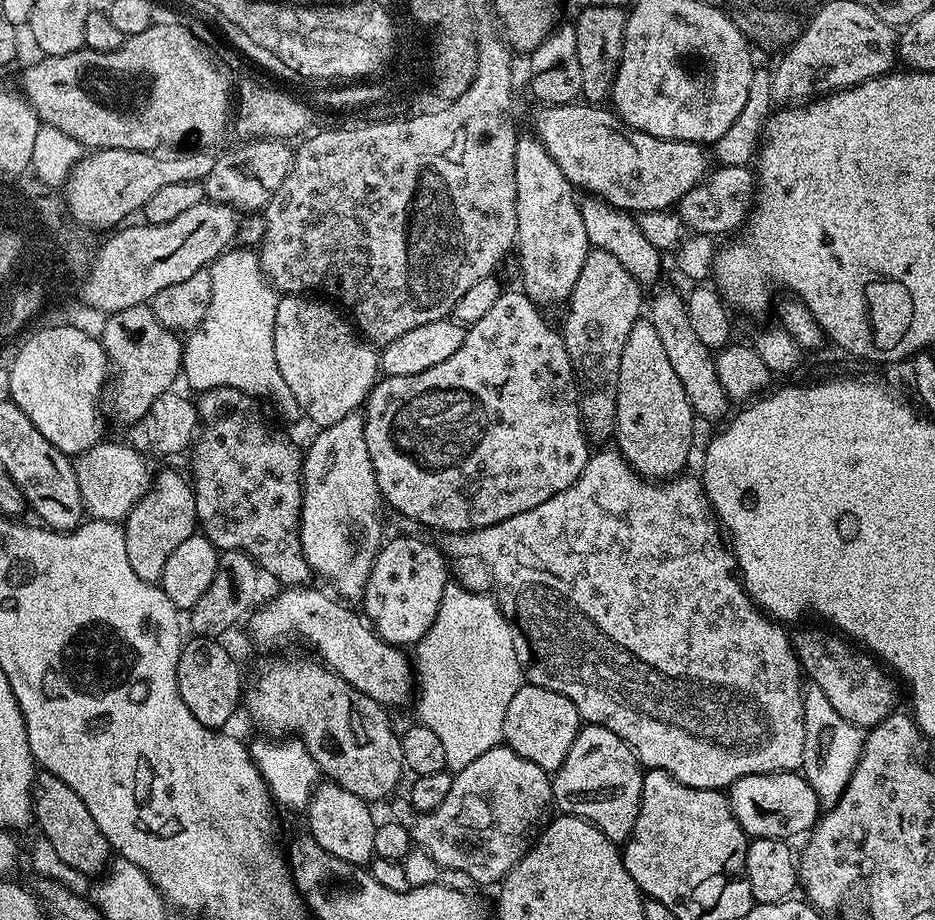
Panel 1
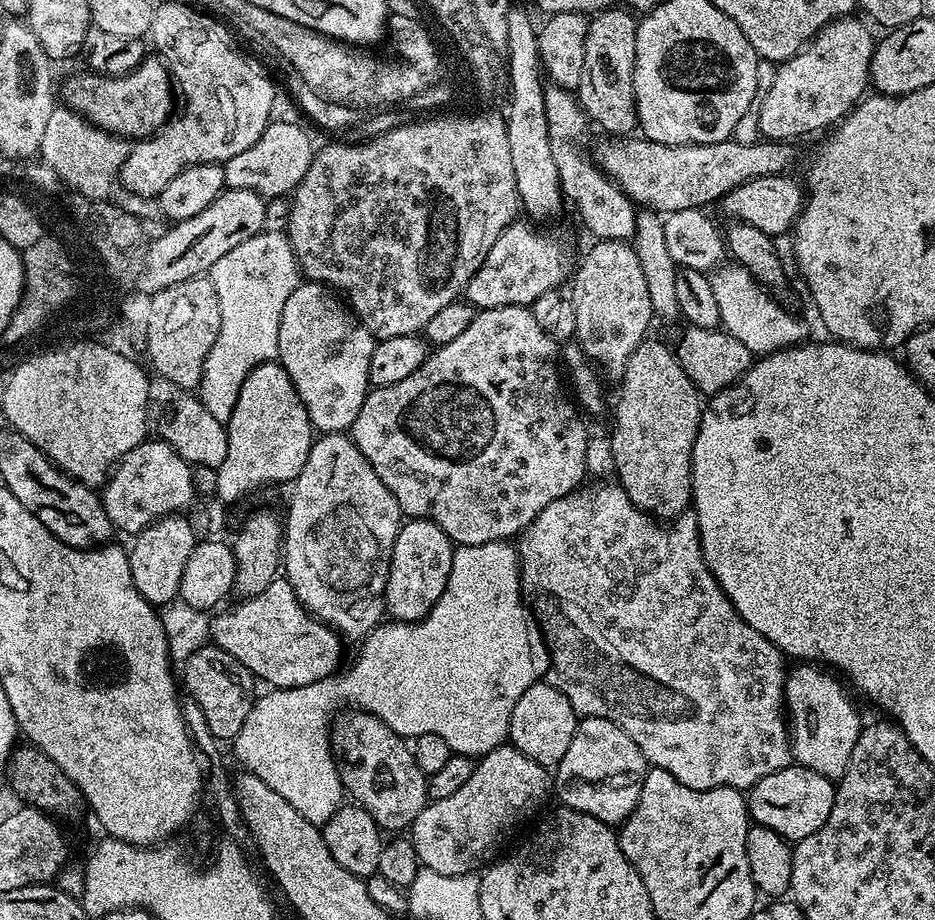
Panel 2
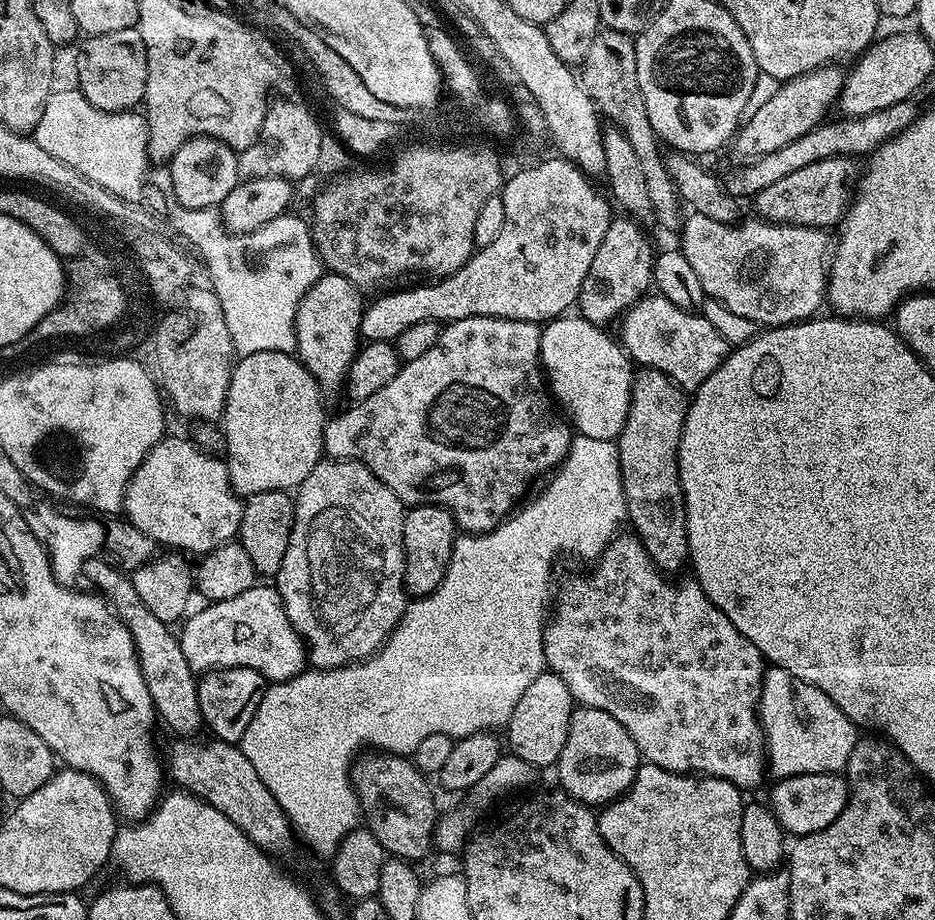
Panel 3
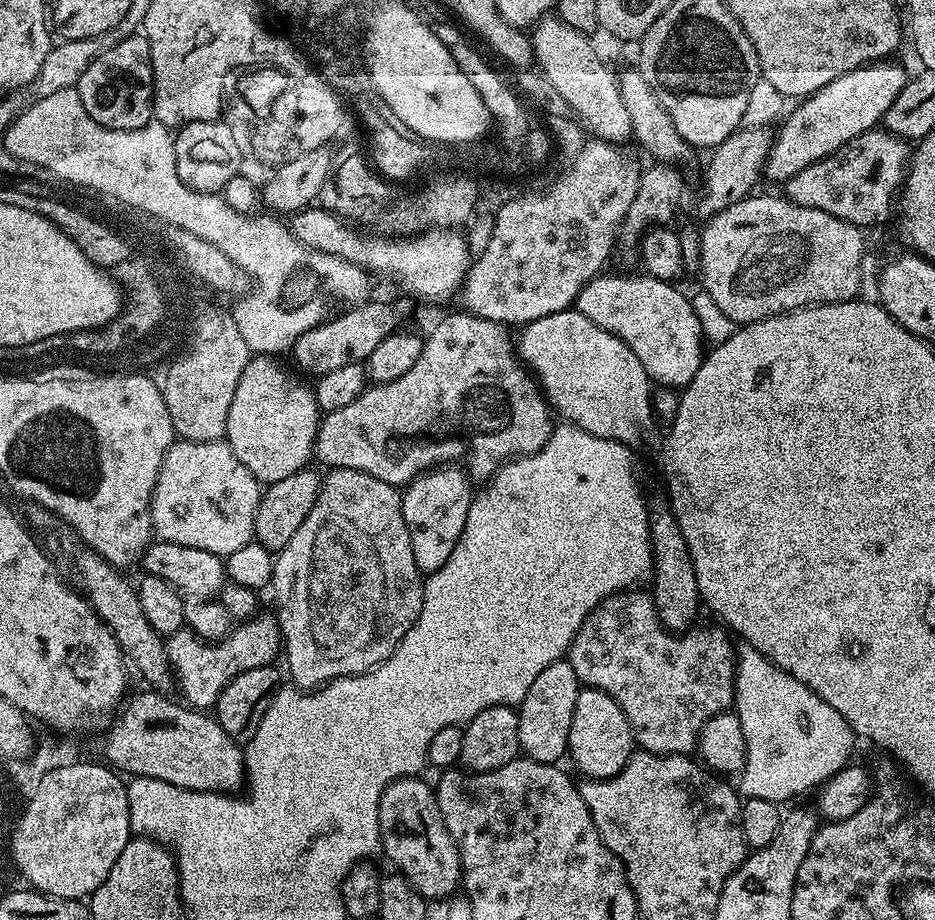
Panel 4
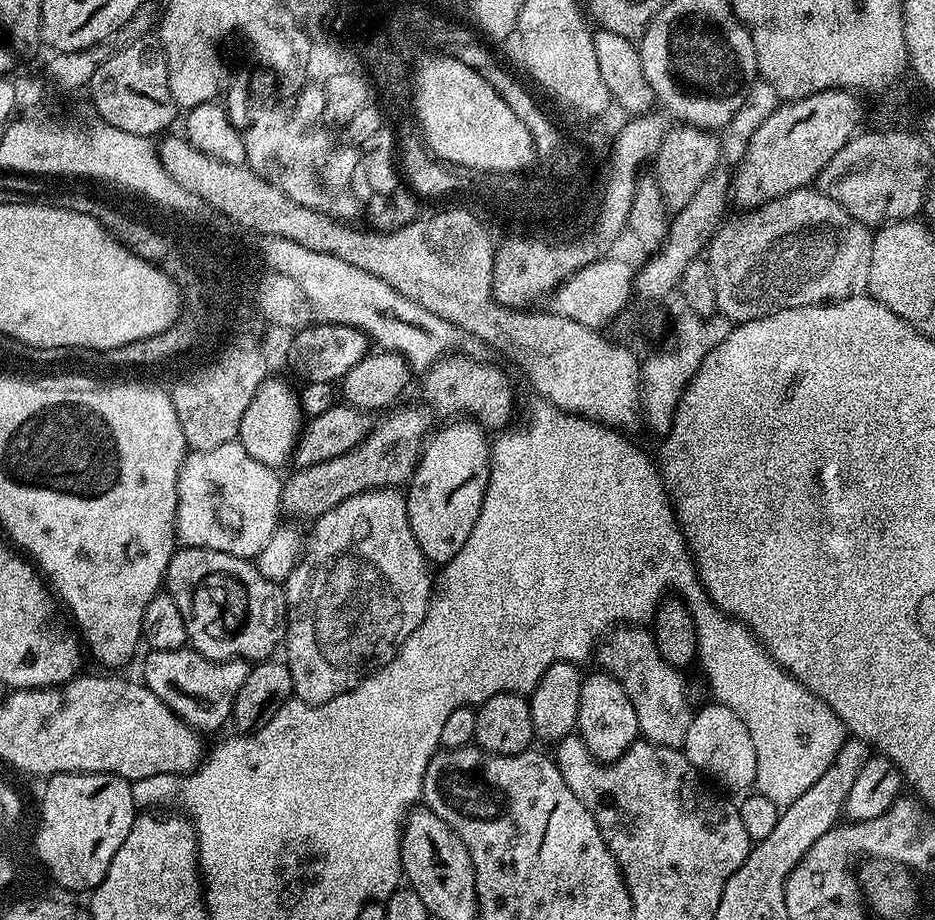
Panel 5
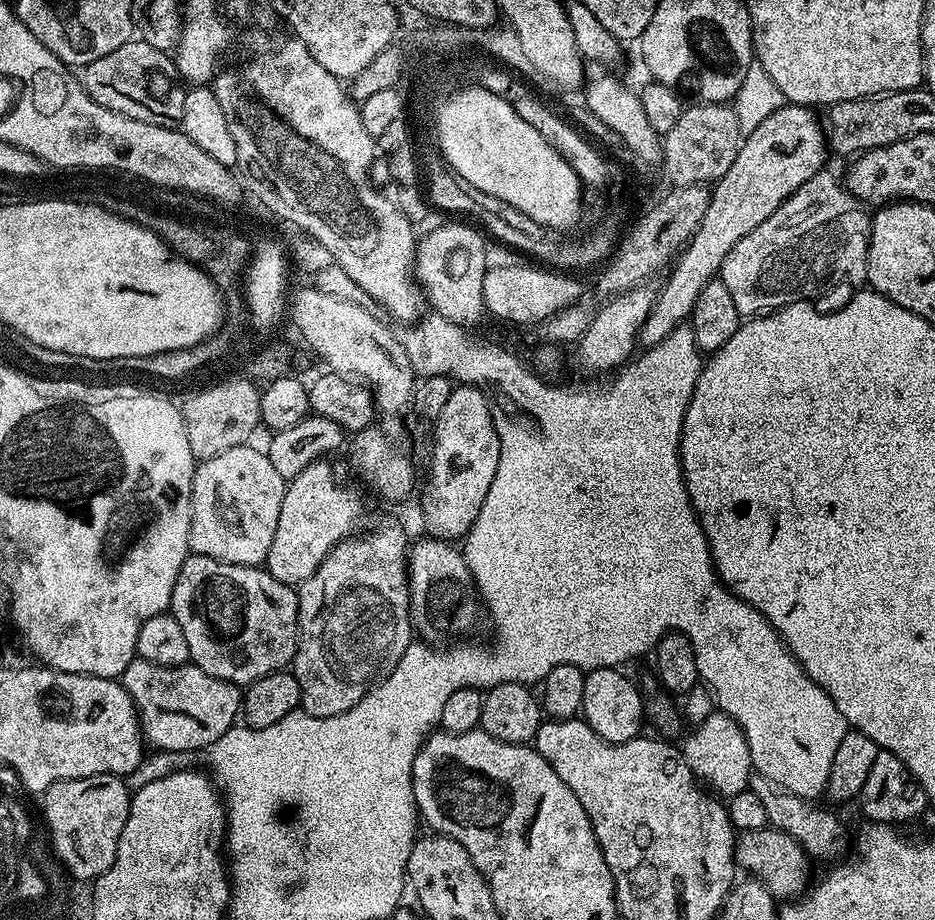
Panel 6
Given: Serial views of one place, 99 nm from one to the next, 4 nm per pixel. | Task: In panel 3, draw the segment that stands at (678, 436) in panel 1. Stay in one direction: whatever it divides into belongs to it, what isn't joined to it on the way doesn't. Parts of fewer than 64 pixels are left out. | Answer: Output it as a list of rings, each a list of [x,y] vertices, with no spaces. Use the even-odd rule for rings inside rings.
[[[652,368],[641,369],[634,377],[631,402],[628,406],[626,425],[616,441],[619,450],[619,468],[623,478],[624,504],[627,506],[629,525],[642,542],[646,554],[665,574],[672,574],[689,563],[688,535],[685,530],[684,496],[681,493],[680,475],[677,470],[677,450],[681,444],[682,426],[688,413],[690,400],[683,389],[672,383],[668,376]]]

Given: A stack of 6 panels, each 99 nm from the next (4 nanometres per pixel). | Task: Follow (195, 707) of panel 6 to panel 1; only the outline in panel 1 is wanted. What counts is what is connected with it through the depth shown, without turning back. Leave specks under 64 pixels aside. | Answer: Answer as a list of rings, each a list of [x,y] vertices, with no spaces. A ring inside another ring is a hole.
[[[288,586],[280,590],[284,592],[278,593],[269,604],[262,605],[263,603],[261,603],[246,620],[246,625],[248,624],[249,630],[252,631],[253,642],[260,648],[268,648],[275,644],[276,636],[301,636],[317,652],[313,653],[331,672],[337,672],[346,682],[350,682],[350,686],[354,686],[359,692],[370,698],[374,698],[374,702],[384,705],[385,709],[393,710],[392,708],[406,703],[408,699],[409,703],[414,696],[414,664],[409,653],[407,656],[404,653],[407,651],[380,639],[362,619],[361,613],[357,609],[357,613],[352,609],[355,607],[333,598],[327,591],[319,592],[318,589],[312,587]]]

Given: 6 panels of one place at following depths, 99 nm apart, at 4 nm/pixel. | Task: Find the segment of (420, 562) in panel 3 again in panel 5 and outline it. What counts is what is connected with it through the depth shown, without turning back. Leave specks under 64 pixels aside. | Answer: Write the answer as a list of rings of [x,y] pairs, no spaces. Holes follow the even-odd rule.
[[[456,418],[445,424],[448,424],[445,428],[438,430],[436,428],[424,444],[416,471],[406,488],[410,530],[425,560],[436,566],[450,563],[454,554],[458,554],[458,550],[466,546],[466,538],[470,538],[470,530],[474,530],[474,522],[478,522],[478,514],[482,510],[482,502],[490,478],[488,467],[492,464],[489,437],[484,437],[487,436],[485,429],[481,428],[475,419]]]

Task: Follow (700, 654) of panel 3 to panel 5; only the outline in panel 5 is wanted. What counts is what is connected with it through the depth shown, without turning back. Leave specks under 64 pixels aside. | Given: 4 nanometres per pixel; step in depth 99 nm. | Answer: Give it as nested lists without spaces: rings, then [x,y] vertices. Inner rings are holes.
[[[644,626],[617,627],[599,645],[594,660],[600,663],[597,665],[603,671],[622,682],[630,702],[634,702],[640,736],[649,744],[683,749],[684,735],[694,713],[694,708],[688,705],[688,696],[684,693],[685,673],[665,662],[656,649],[656,639],[652,637],[651,631]]]

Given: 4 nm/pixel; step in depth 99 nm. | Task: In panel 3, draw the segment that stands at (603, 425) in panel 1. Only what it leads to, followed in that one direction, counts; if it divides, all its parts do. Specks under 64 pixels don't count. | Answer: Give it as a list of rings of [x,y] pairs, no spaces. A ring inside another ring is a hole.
[[[617,215],[606,230],[606,238],[602,238],[602,246],[598,246],[598,254],[594,254],[594,263],[590,265],[590,274],[586,274],[586,282],[582,282],[578,301],[579,315],[594,326],[604,326],[607,320],[619,321],[653,283],[654,247],[639,227],[643,228],[635,219]]]

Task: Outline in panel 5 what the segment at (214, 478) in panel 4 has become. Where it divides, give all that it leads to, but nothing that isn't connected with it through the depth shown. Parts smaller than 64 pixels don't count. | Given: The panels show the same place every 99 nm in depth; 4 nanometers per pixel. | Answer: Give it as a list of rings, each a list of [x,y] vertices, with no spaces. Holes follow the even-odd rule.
[[[239,442],[223,444],[222,446],[214,446],[214,450],[206,450],[205,452],[189,451],[185,455],[180,473],[178,474],[178,502],[176,503],[176,534],[181,545],[190,548],[209,548],[210,550],[218,550],[226,554],[234,554],[235,556],[243,556],[245,558],[255,558],[262,550],[262,546],[266,546],[266,542],[270,542],[270,538],[276,533],[278,527],[277,516],[280,516],[280,491],[282,480],[276,477],[277,469],[270,465],[263,465],[243,449]]]

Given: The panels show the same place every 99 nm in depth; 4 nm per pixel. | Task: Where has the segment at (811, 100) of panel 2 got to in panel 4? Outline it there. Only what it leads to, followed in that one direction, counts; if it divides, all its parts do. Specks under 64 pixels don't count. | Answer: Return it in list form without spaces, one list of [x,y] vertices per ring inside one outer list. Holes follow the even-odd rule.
[[[741,127],[719,146],[711,149],[708,169],[704,172],[704,197],[700,200],[701,217],[713,216],[716,212],[734,206],[753,191],[756,179],[761,179],[764,163],[772,149],[774,136],[768,128]]]

